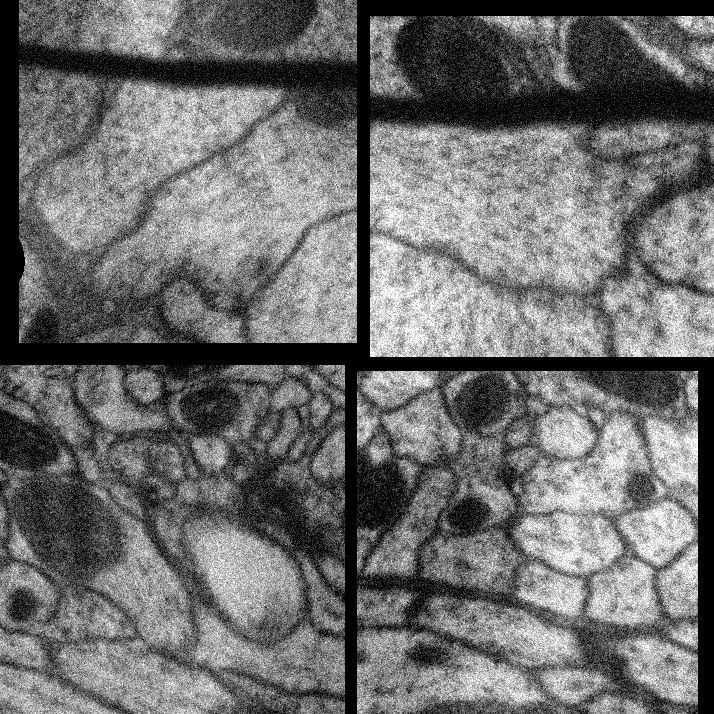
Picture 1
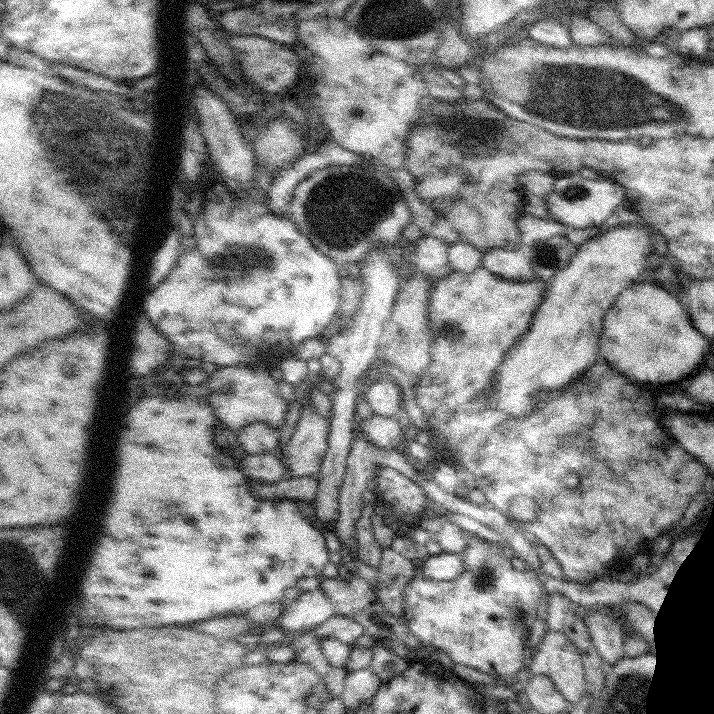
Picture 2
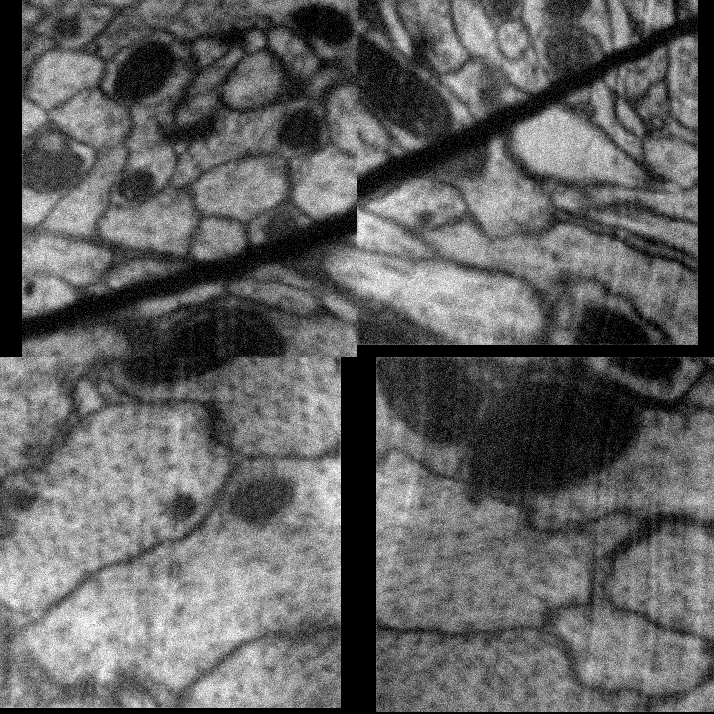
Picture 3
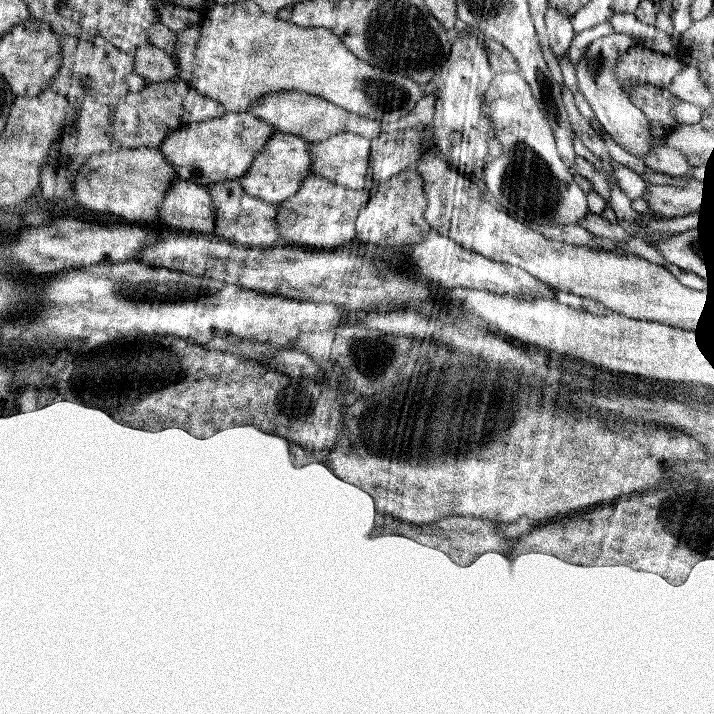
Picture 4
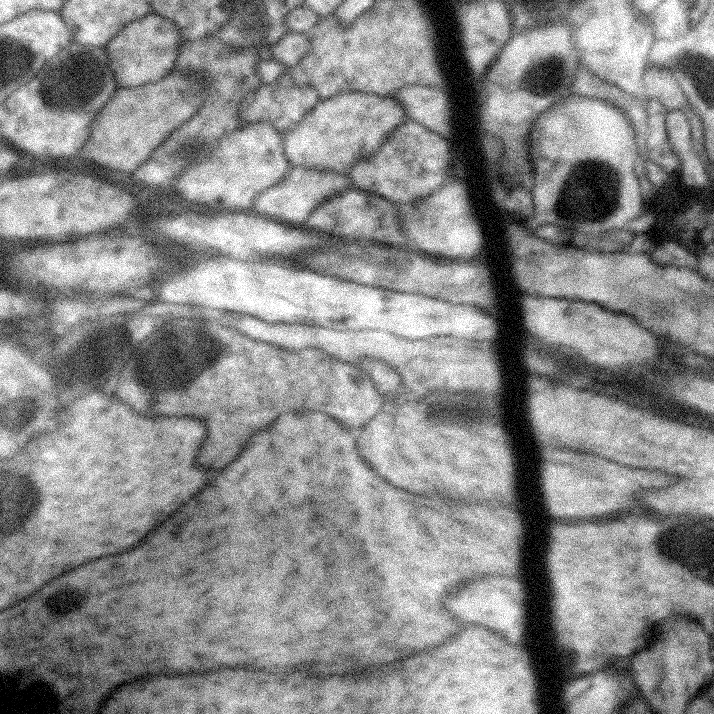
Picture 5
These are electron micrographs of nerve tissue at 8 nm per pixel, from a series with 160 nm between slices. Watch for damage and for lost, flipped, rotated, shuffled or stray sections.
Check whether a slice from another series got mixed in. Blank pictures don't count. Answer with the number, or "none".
2

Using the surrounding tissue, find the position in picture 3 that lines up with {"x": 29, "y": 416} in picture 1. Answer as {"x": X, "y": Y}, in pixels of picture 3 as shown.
{"x": 417, "y": 71}

